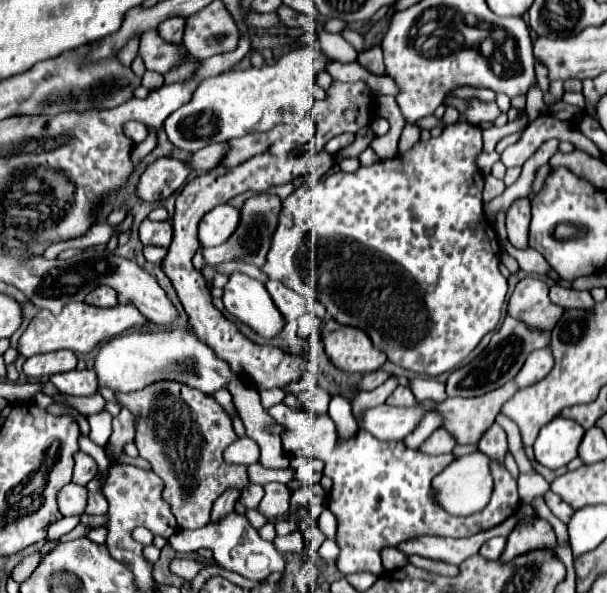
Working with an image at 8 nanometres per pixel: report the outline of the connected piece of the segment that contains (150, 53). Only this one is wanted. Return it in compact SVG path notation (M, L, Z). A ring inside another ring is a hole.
M149 31L141 37L141 45L139 45L139 57L143 59L145 67L149 71L157 71L157 73L167 73L171 67L175 67L175 63L179 63L179 55L183 55L183 45L173 45L163 41L157 31Z

